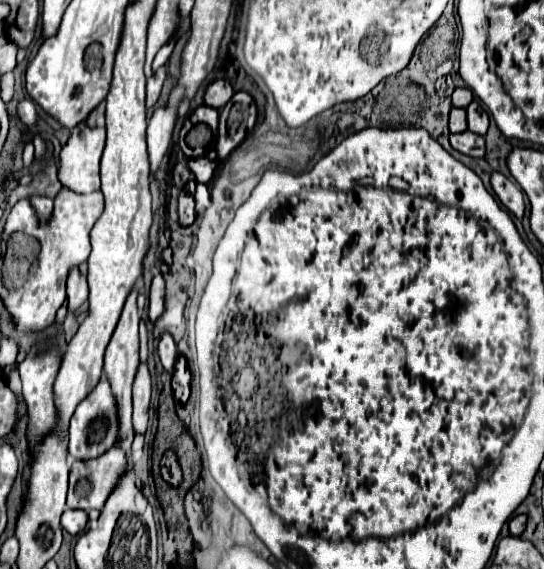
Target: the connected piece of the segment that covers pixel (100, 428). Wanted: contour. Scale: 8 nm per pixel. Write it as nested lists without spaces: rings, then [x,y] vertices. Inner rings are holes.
[[[100,379],[98,387],[76,407],[70,419],[70,449],[68,451],[74,459],[82,459],[82,461],[96,459],[114,445],[116,433],[118,433],[118,423],[116,423],[114,395],[106,379]]]

